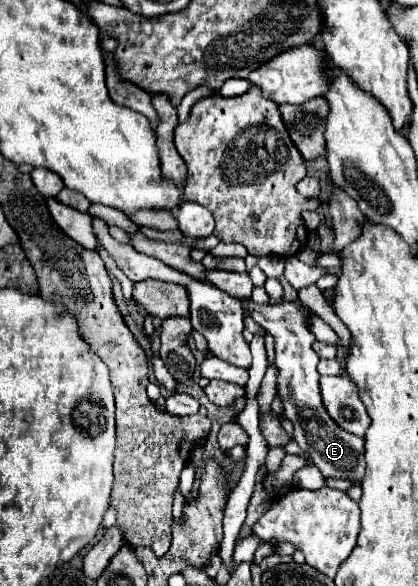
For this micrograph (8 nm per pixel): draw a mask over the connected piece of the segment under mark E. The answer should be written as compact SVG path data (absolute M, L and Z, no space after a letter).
M244 299L244 309L248 315L266 329L276 339L276 367L278 367L278 395L284 399L284 417L294 423L294 439L302 453L312 459L312 463L322 471L324 477L350 479L360 483L364 477L364 437L344 431L328 415L322 395L320 395L320 373L318 355L312 349L316 341L310 331L312 311L302 301L284 301L280 305L258 305L252 299Z

